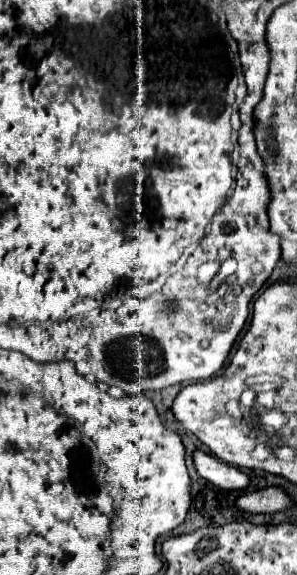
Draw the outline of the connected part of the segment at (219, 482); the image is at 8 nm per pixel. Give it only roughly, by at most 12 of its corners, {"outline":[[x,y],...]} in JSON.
{"outline":[[202,450],[196,472],[222,490],[246,490],[250,476]]}

